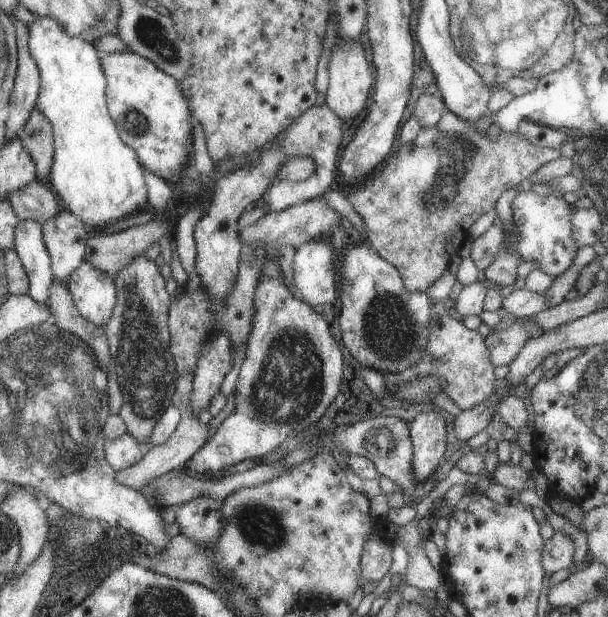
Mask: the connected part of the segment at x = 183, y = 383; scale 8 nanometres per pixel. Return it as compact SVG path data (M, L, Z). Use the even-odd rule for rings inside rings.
M193 371L184 375L179 375L176 382L176 393L173 394L172 404L181 410L181 421L177 429L170 434L170 437L161 444L152 446L149 449L144 450L144 456L140 461L137 461L134 465L127 467L126 469L115 472L114 479L118 483L134 489L139 492L144 492L144 487L165 473L172 470L179 470L181 465L184 465L204 443L209 439L208 424L201 423L196 416L192 415L190 411L190 394L192 393L192 381Z

